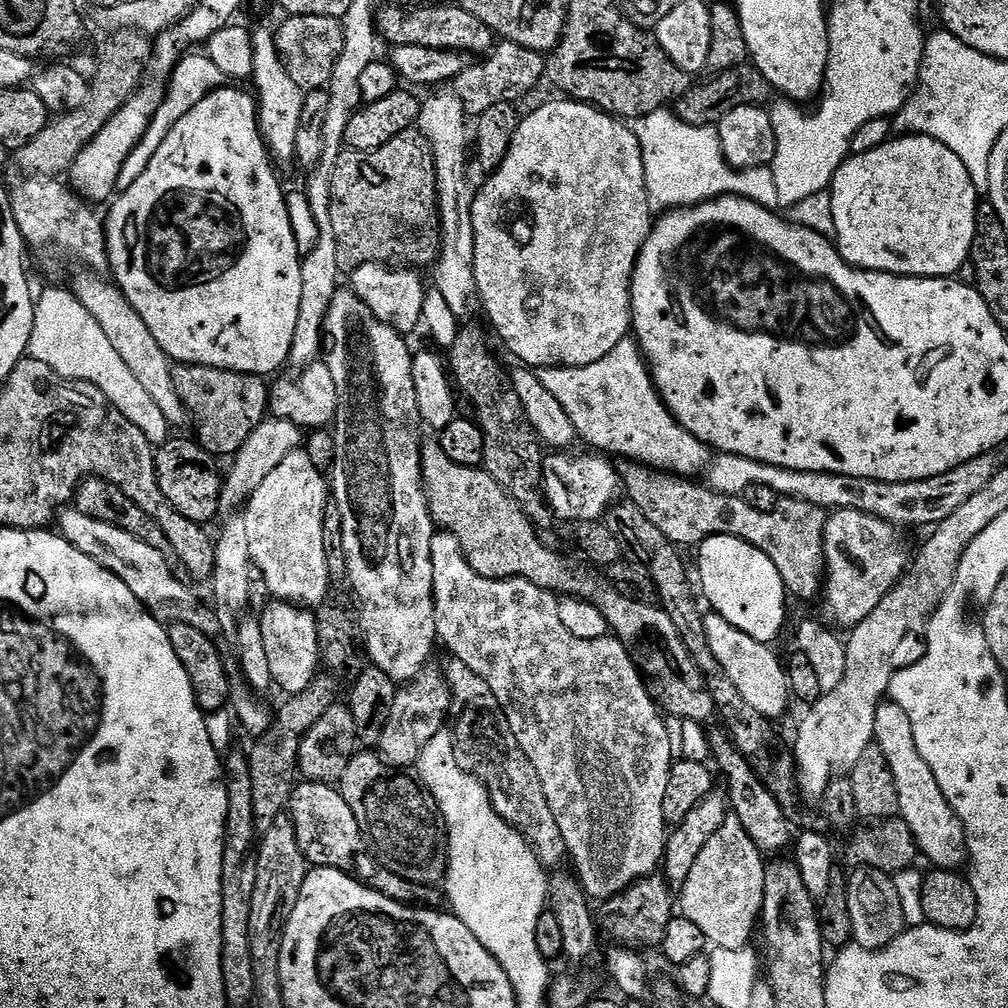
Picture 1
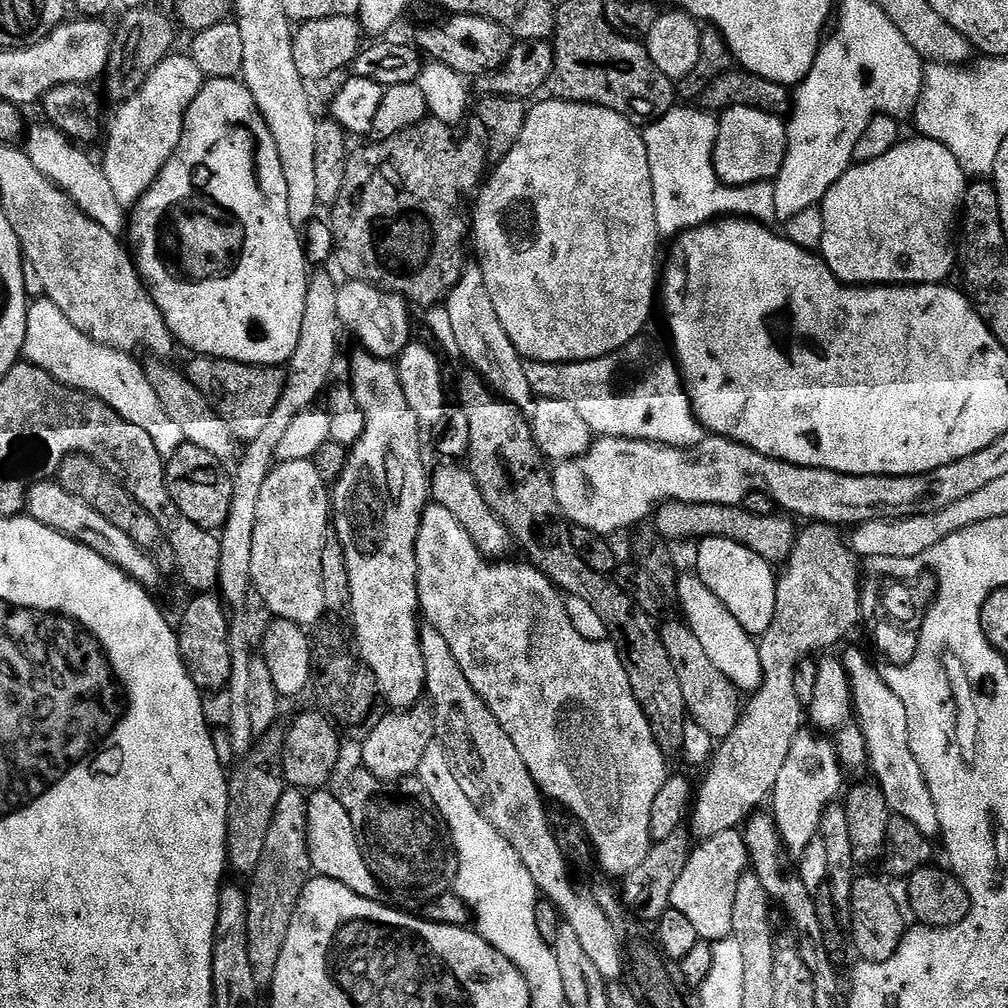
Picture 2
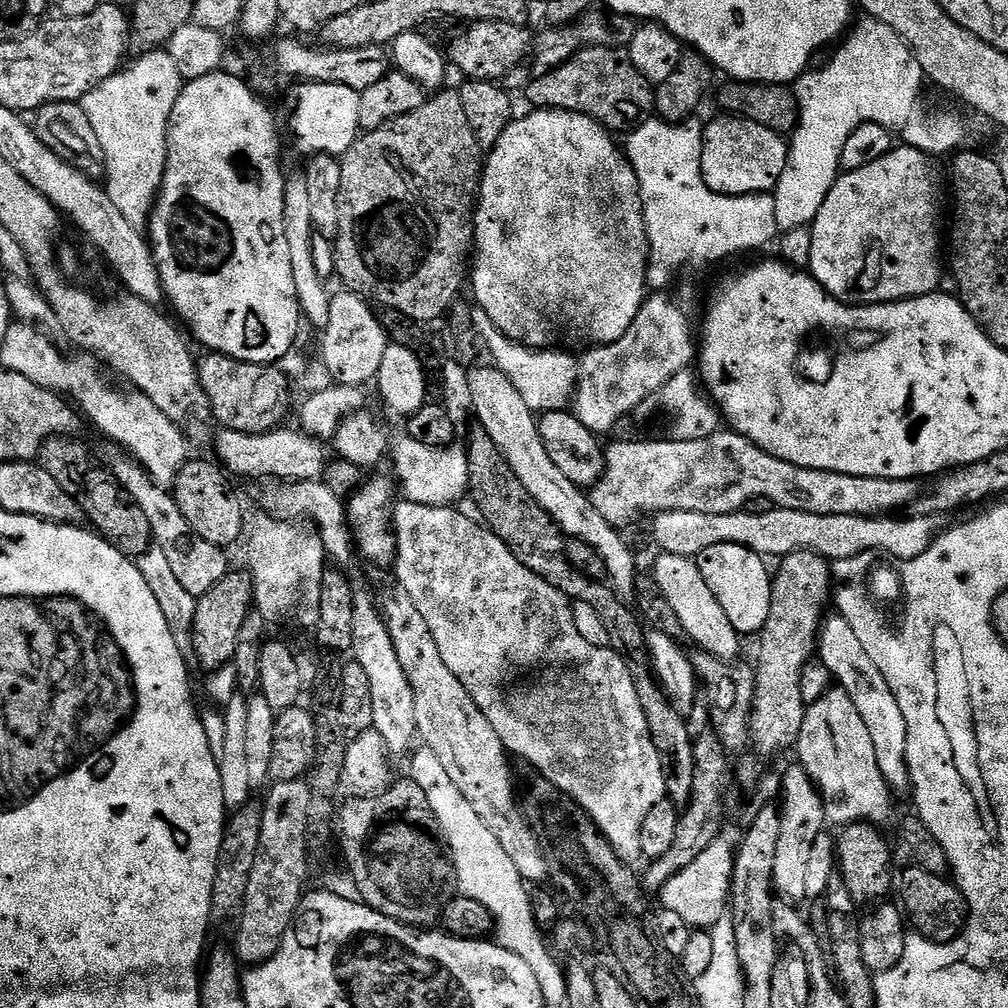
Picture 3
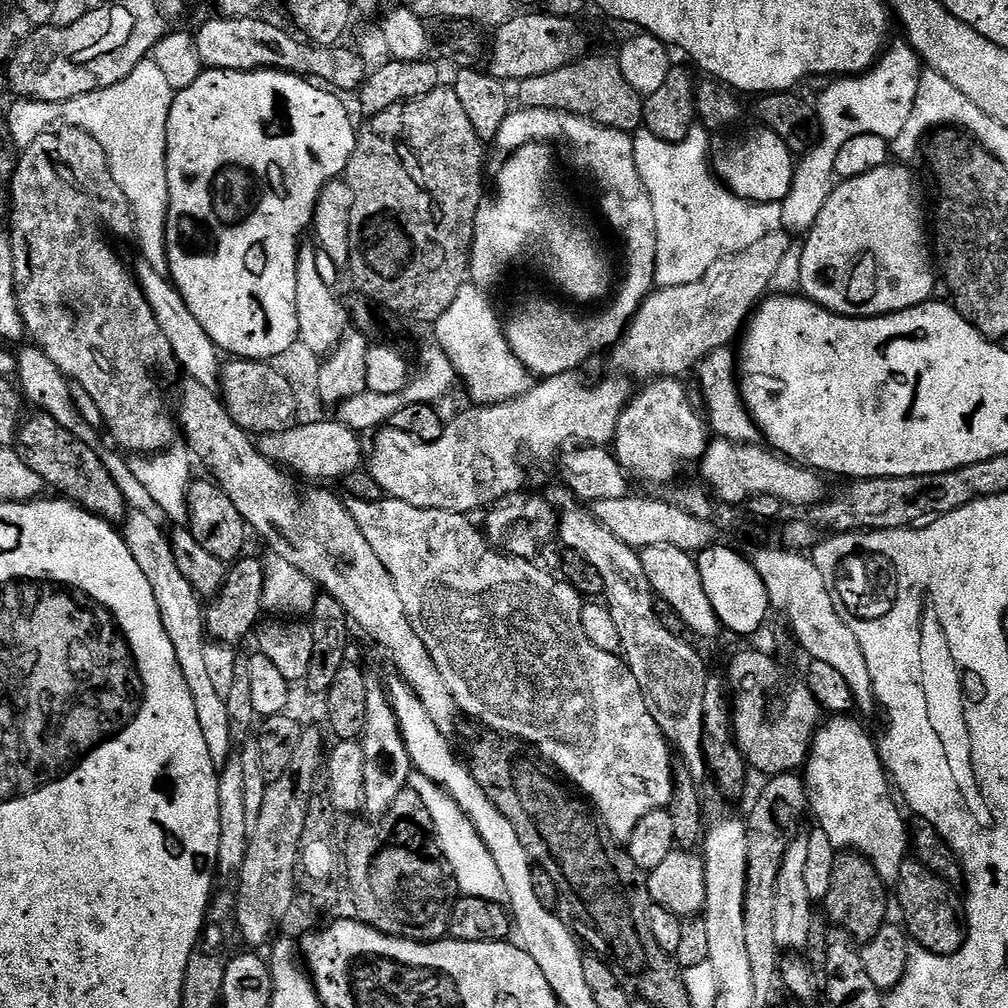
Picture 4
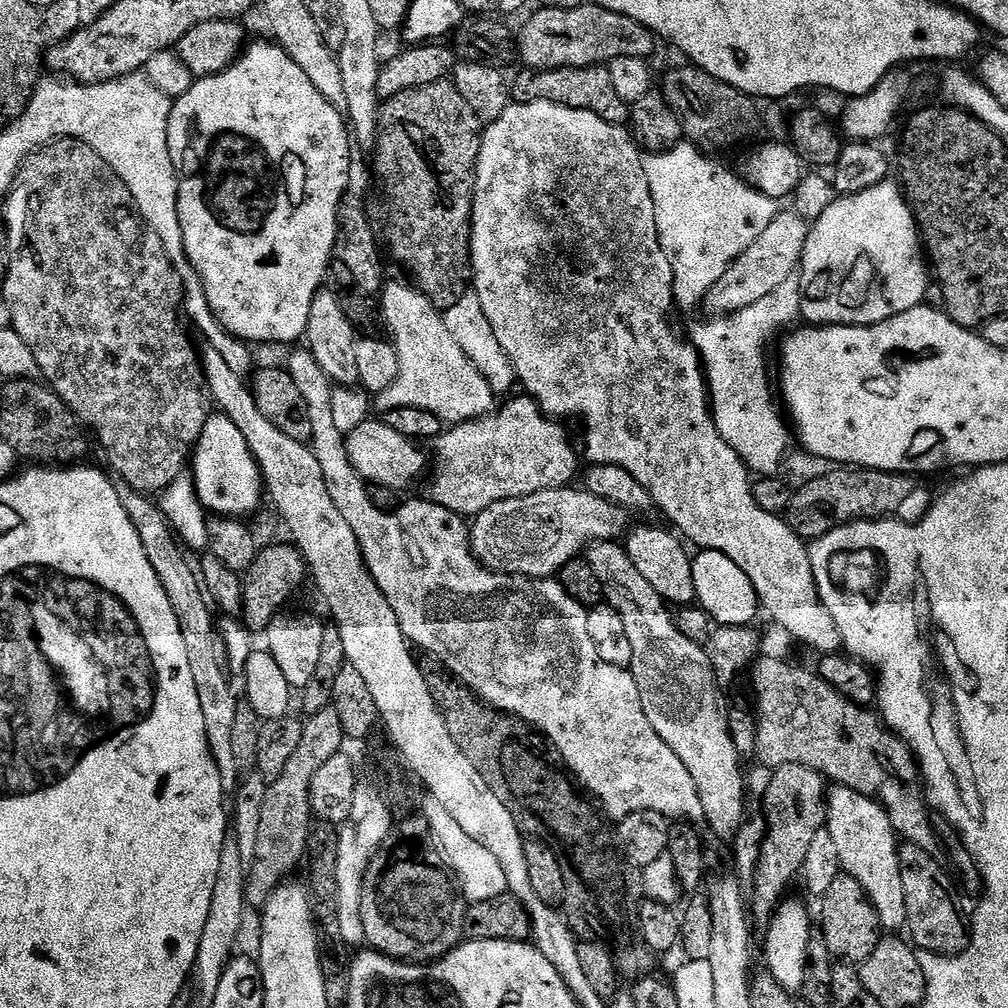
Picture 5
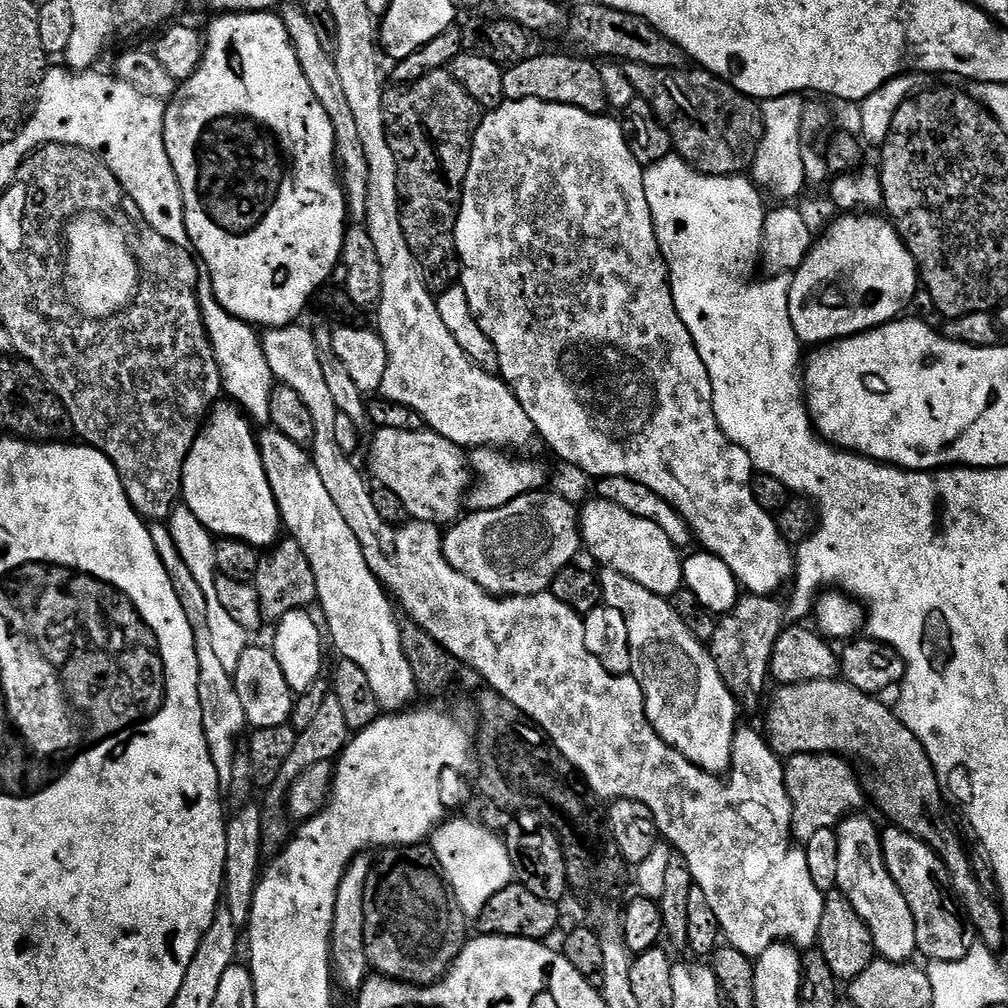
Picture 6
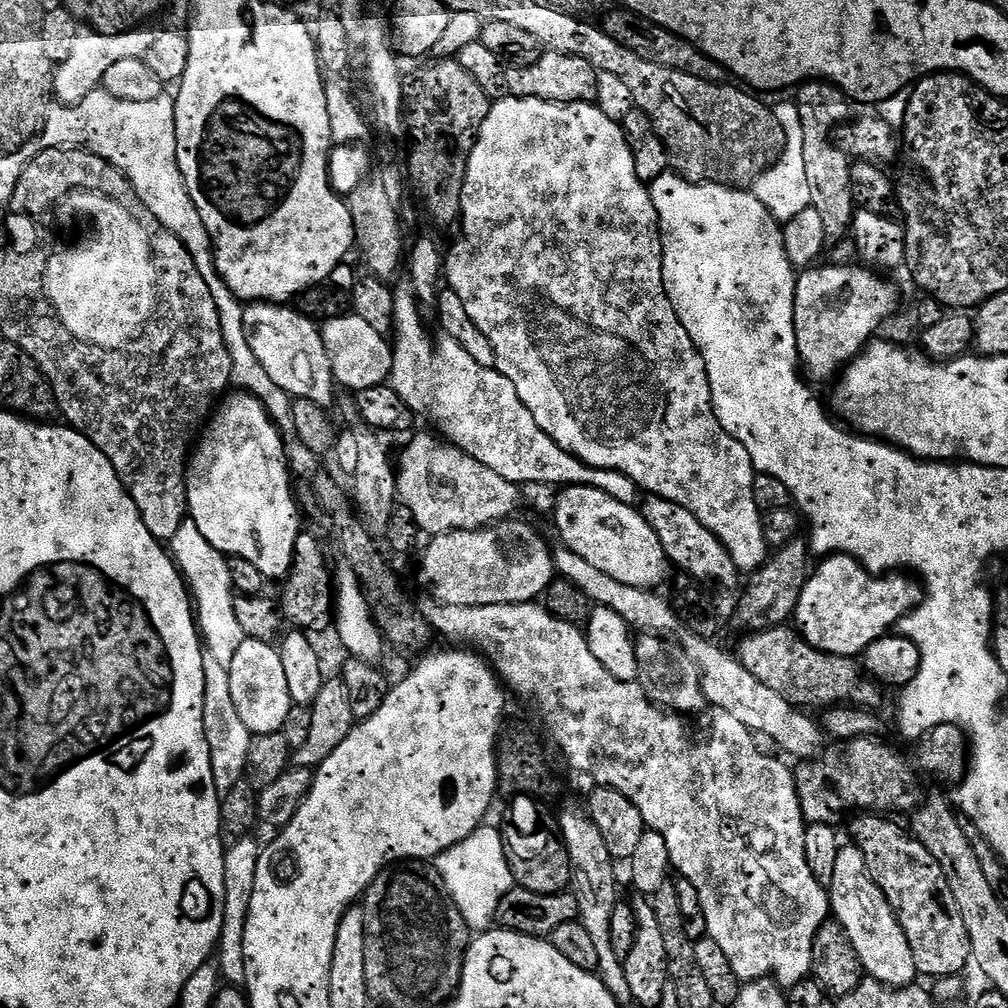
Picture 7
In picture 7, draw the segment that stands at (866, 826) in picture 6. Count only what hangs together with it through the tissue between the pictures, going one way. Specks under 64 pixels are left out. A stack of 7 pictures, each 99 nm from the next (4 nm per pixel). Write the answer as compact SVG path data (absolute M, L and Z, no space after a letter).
M845 843L838 850L838 859L834 865L834 878L832 883L827 885L826 891L830 901L831 915L834 917L835 923L841 924L846 930L848 941L852 943L854 950L858 950L860 965L864 967L865 973L871 979L889 984L891 988L909 987L915 981L912 979L917 979L918 976L914 966L914 954L910 950L910 942L906 942L906 934L898 922L896 911L886 898L886 894L882 894L882 890L874 882L874 878L870 878L870 870L866 870L866 858L862 854L862 850L855 844Z

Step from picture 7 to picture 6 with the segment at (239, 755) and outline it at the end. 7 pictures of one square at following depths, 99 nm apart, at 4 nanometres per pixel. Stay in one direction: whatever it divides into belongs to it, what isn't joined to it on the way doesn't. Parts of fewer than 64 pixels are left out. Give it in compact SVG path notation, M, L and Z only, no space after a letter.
M153 523L151 529L158 558L162 558L162 566L166 566L166 574L170 574L170 582L182 602L182 610L186 610L186 618L190 618L190 626L194 630L194 642L198 654L198 698L202 706L202 726L206 734L210 758L214 758L214 770L218 770L218 782L221 789L227 790L230 786L230 778L234 774L234 758L238 751L236 739L240 735L241 737L245 735L244 728L246 729L248 724L246 710L242 710L242 701L238 698L233 673L226 671L220 665L211 643L206 594L202 594L197 580L191 576L190 569L186 567L186 562L182 562L182 554L178 554L178 546L174 546L174 538L170 534L167 523Z

